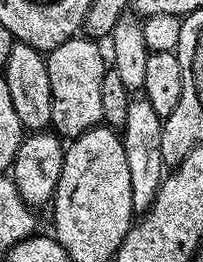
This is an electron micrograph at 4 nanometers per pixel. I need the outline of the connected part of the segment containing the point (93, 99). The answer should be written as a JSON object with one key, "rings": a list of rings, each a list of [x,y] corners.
{"rings":[[[73,38],[62,42],[54,51],[47,53],[52,95],[52,123],[57,136],[75,138],[86,134],[86,130],[97,127],[103,121],[102,78],[106,71],[106,56],[100,53],[95,39]]]}

